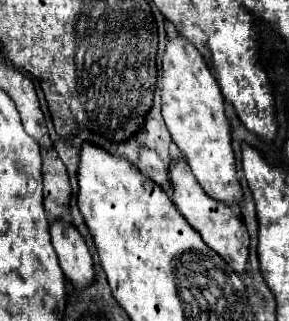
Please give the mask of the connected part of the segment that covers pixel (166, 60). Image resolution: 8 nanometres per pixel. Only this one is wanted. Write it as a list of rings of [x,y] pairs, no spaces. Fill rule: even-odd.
[[[177,37],[177,41],[167,41],[165,55],[161,61],[161,77],[163,119],[173,141],[183,151],[195,179],[213,199],[225,203],[239,203],[241,187],[235,175],[235,155],[231,149],[229,121],[225,117],[223,95],[205,59],[183,37]]]

